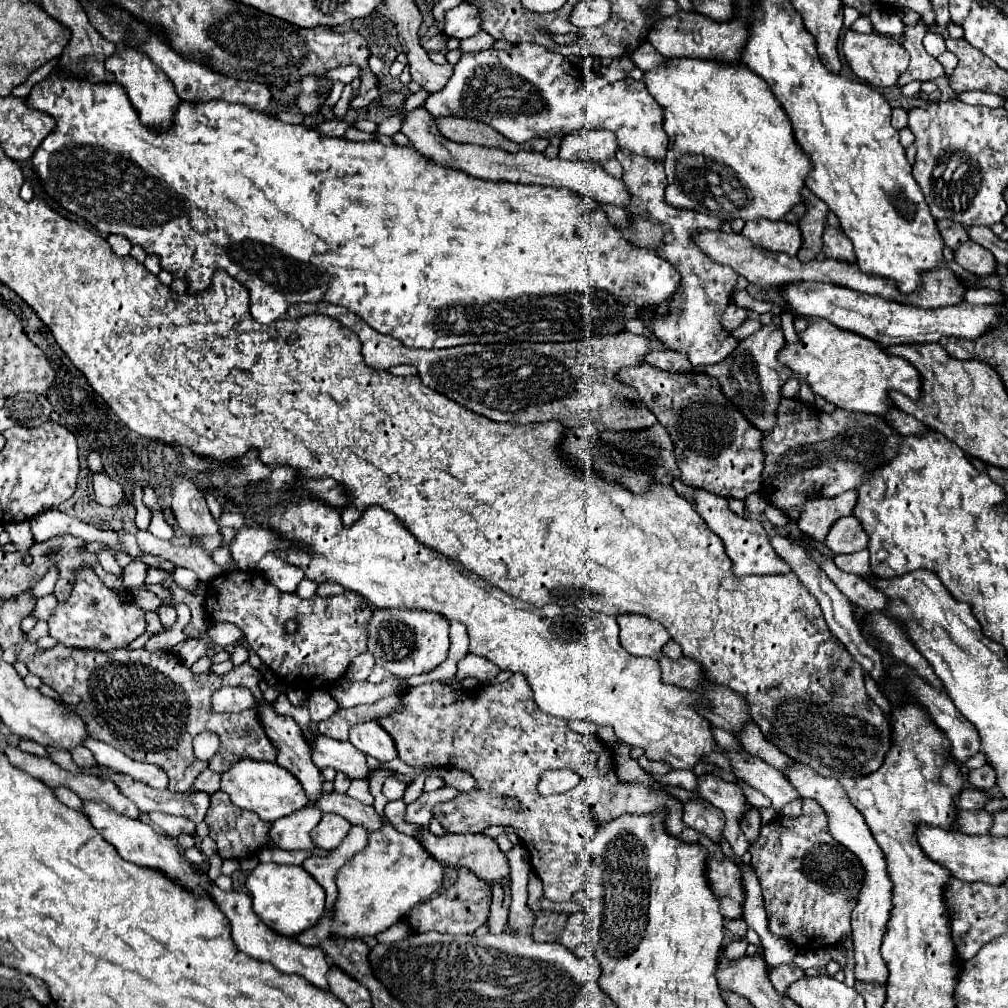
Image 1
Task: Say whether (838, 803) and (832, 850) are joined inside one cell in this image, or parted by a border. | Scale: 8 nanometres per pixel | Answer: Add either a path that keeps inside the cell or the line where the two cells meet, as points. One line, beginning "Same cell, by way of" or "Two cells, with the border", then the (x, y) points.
Two cells, with the border (803, 799), (815, 799), (815, 802), (818, 802), (819, 806), (823, 807), (823, 810), (826, 811), (828, 827), (832, 837), (858, 857), (865, 873)

